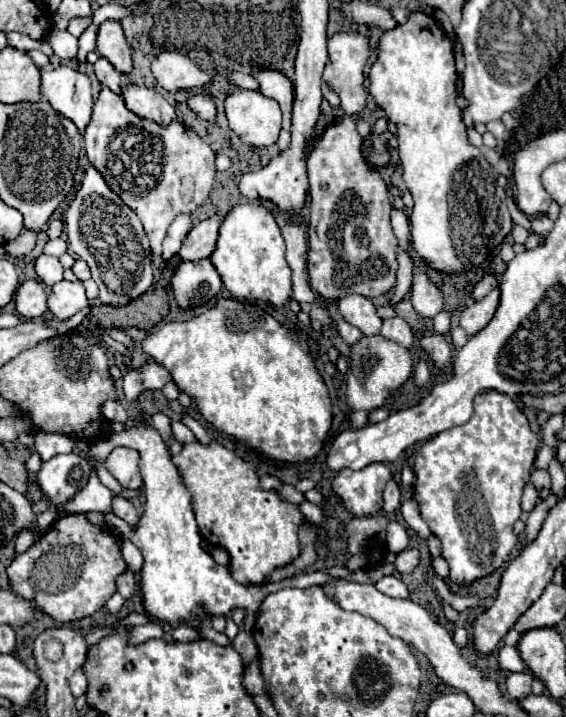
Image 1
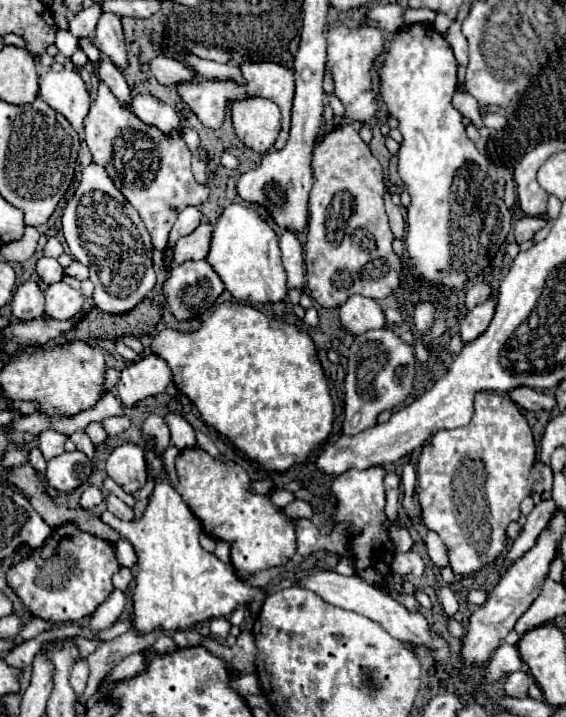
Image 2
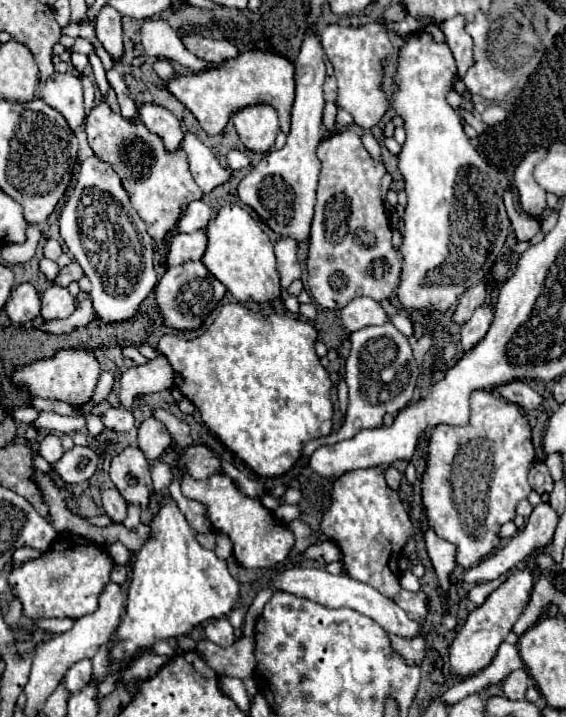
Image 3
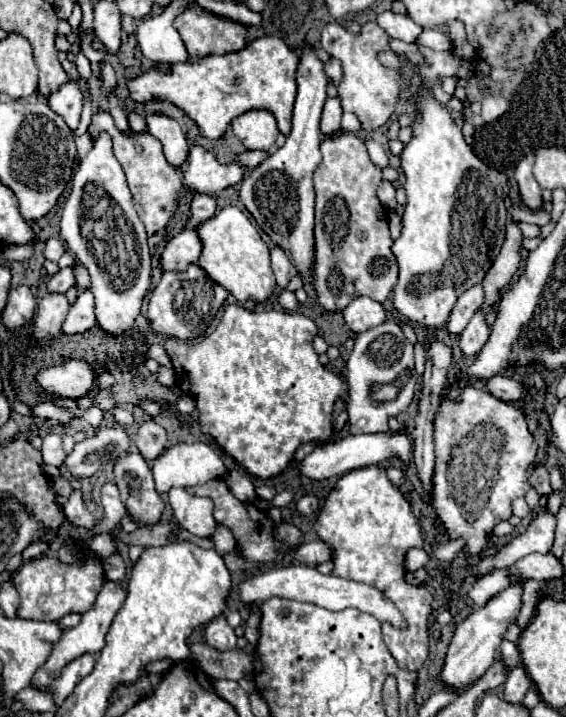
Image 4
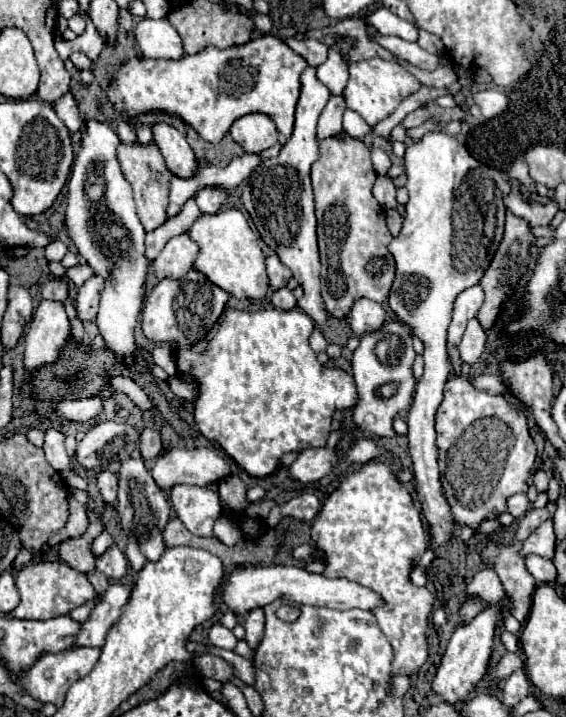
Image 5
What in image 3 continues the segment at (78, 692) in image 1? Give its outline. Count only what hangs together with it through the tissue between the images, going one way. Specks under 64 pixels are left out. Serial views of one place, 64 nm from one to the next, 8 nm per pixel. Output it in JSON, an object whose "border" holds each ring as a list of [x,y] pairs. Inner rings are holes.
{"border":[[[80,660],[78,664],[68,668],[68,672],[64,676],[64,684],[70,688],[72,694],[76,694],[90,682],[90,676],[92,676],[90,660]]]}

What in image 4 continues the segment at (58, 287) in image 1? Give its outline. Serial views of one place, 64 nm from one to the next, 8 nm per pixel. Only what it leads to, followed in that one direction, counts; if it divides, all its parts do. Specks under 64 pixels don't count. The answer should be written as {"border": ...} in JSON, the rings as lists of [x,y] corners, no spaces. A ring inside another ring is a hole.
{"border":[[[48,292],[38,302],[34,316],[34,336],[60,336],[62,320],[66,318],[70,304],[64,294]]]}

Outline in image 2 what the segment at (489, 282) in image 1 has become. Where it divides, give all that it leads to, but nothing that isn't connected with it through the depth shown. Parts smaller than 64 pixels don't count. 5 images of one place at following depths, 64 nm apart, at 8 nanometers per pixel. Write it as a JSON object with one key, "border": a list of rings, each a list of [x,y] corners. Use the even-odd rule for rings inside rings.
{"border":[[[480,282],[480,284],[472,286],[472,288],[468,290],[468,294],[466,294],[466,308],[470,310],[470,308],[474,308],[476,304],[480,304],[482,300],[486,300],[486,298],[490,296],[490,292],[492,292],[492,288],[490,288],[488,282]]]}

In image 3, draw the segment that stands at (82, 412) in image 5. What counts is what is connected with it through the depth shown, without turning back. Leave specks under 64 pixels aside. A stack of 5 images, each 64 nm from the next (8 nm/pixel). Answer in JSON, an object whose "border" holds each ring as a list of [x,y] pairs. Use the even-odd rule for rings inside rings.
{"border":[[[24,406],[24,408],[14,410],[14,412],[8,414],[8,416],[12,416],[14,422],[26,422],[26,424],[30,424],[30,422],[38,416],[38,412],[36,412],[34,408],[30,408],[30,406]]]}

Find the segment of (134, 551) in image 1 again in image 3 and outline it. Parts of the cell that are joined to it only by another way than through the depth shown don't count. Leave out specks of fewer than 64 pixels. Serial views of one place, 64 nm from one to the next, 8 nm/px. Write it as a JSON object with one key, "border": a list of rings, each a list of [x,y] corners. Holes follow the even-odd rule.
{"border":[[[120,542],[110,546],[110,554],[112,554],[116,564],[128,564],[132,560],[132,552],[124,544],[120,544]]]}

